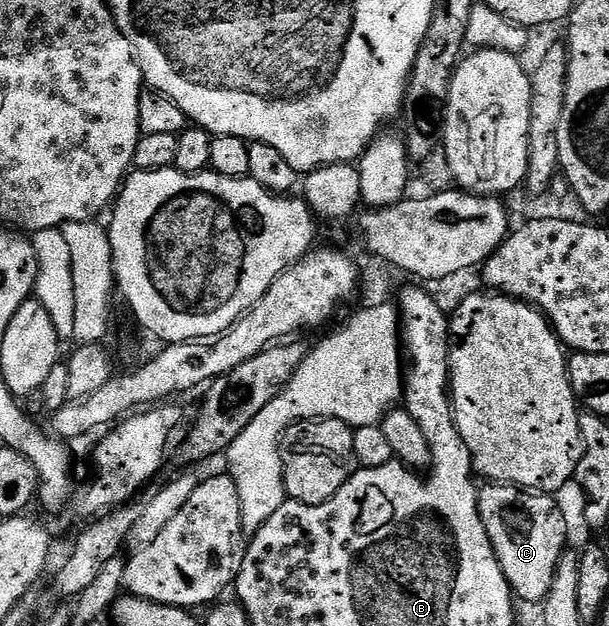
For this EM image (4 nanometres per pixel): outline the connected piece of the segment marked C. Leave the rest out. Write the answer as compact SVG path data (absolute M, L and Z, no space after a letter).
M486 484L478 491L478 507L484 528L490 537L494 555L498 558L500 568L508 580L515 599L541 604L548 596L548 588L552 588L552 580L556 576L556 564L562 554L567 553L566 518L562 510L553 502L546 492L531 492L520 486L505 484Z

